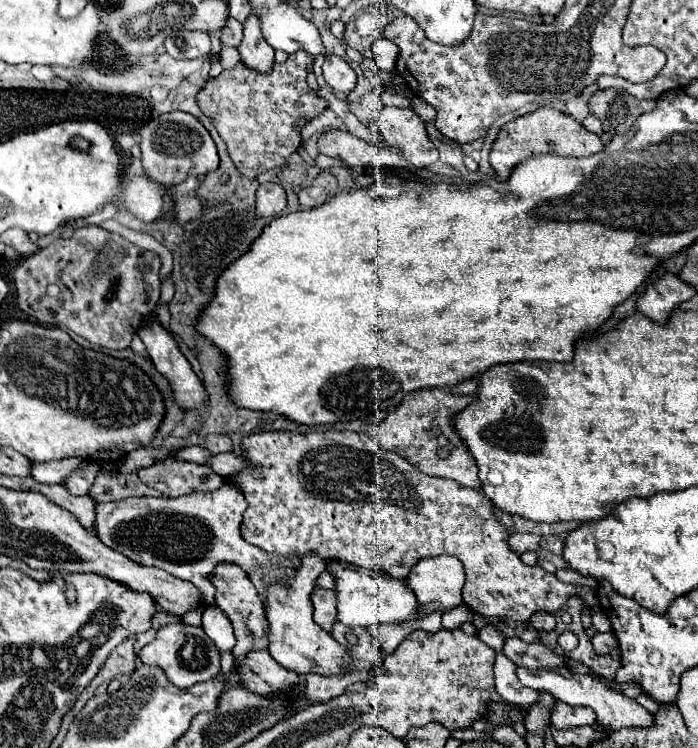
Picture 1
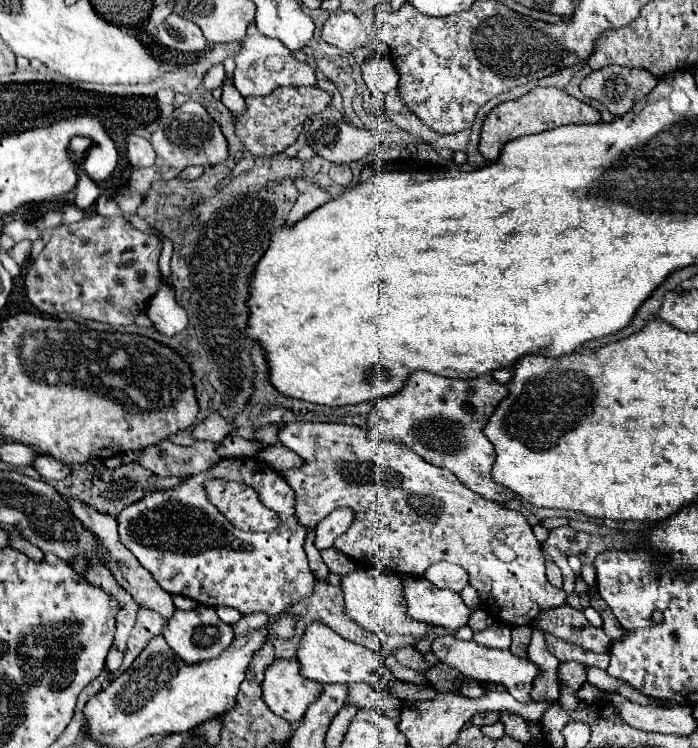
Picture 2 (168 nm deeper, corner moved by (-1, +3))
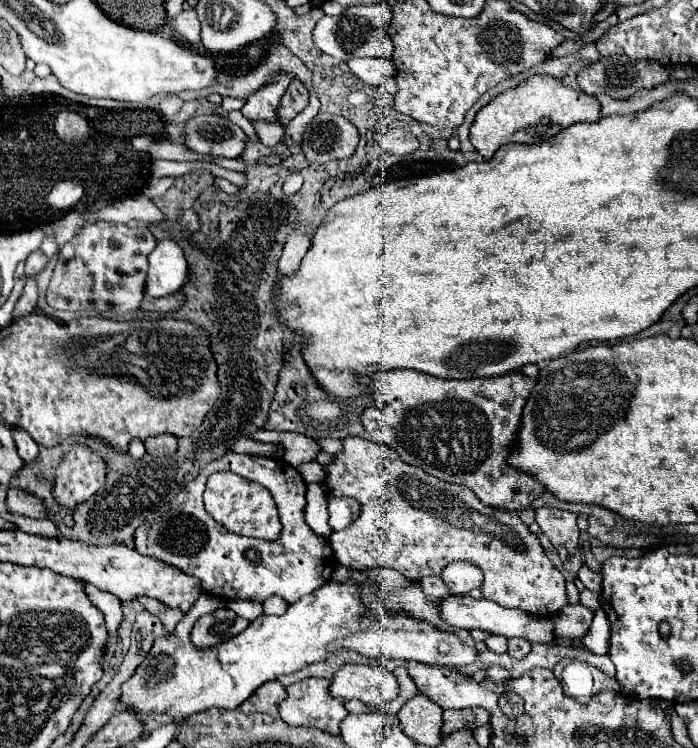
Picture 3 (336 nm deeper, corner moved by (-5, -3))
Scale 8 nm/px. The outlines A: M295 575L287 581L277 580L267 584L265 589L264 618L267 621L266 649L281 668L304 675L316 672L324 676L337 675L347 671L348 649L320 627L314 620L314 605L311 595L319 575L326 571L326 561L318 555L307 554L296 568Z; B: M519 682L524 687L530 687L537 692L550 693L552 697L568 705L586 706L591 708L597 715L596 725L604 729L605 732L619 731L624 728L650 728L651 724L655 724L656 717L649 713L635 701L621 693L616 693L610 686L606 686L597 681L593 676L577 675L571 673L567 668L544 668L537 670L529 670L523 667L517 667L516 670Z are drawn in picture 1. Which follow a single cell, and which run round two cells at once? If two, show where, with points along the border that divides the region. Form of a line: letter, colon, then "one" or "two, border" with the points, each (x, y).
A: one
B: one

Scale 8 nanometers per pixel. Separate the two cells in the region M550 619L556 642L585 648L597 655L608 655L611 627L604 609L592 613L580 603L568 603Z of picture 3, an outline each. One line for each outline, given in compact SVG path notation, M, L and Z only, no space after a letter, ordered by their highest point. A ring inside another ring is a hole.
M569 604L550 617L556 642L583 649L583 638L588 635L594 613L582 604Z
M599 609L594 613L594 619L588 631L588 635L583 638L583 647L597 655L608 655L610 637L610 622L604 609Z

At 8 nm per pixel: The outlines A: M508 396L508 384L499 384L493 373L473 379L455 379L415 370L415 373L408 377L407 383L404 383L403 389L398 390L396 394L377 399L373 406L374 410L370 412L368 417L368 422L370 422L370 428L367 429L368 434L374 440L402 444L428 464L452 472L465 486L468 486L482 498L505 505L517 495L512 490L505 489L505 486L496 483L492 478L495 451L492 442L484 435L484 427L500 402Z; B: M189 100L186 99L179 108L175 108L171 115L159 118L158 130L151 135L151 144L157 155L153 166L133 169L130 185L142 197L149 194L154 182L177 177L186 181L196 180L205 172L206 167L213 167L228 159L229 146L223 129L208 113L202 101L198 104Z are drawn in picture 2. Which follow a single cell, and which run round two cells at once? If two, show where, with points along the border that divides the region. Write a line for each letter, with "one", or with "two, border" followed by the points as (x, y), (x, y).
A: one
B: two, border (205, 167), (202, 164), (187, 165), (178, 176)

